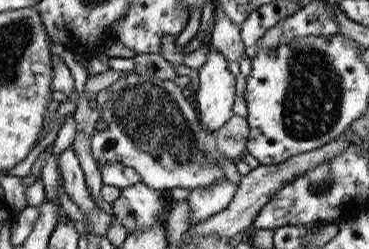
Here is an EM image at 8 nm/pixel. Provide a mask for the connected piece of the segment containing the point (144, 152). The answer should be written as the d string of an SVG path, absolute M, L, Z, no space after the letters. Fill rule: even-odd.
M140 72L123 76L104 90L108 98L101 106L99 117L105 127L90 134L91 154L97 163L97 169L107 161L122 163L135 169L143 184L162 192L167 192L172 187L192 190L225 178L220 164L227 157L217 149L213 135L202 130L197 113L185 100L185 90L175 85L174 81L161 81L153 74Z

